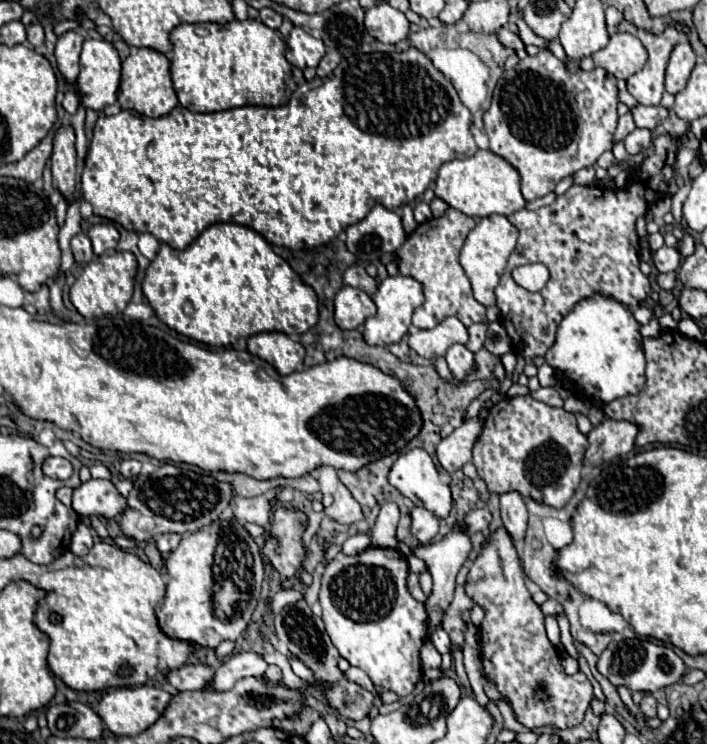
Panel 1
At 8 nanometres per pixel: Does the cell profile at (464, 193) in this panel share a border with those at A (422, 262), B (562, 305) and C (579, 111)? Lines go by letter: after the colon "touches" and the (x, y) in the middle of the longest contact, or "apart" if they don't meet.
A: touches (463, 212)
B: touches (515, 211)
C: touches (513, 168)

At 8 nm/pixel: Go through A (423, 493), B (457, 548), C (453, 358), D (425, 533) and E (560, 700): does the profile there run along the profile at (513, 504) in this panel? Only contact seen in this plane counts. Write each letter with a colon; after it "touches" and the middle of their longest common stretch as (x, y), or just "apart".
A: apart
B: apart
C: apart
D: apart
E: touches (510, 536)

